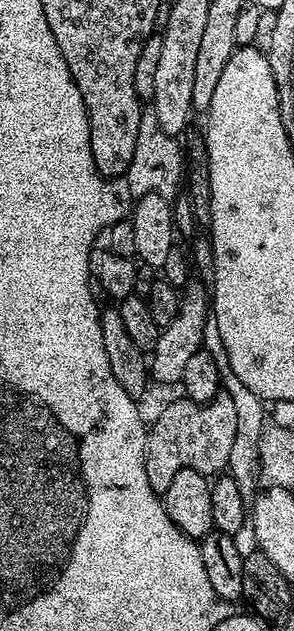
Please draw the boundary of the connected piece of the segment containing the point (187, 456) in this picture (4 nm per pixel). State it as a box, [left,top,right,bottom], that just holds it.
[146,392,237,492]

